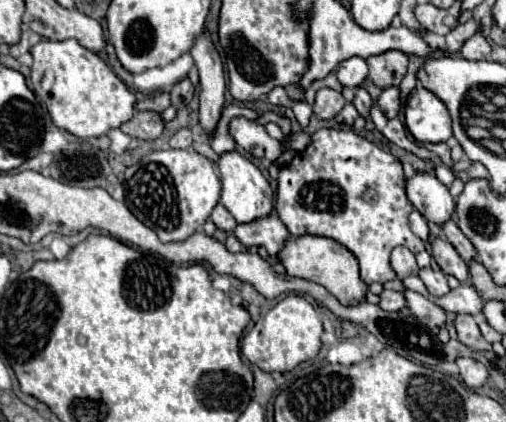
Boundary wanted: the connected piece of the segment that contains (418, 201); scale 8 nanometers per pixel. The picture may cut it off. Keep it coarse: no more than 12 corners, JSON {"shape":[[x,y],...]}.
{"shape":[[434,175],[406,181],[410,203],[432,223],[454,217],[454,199]]}

